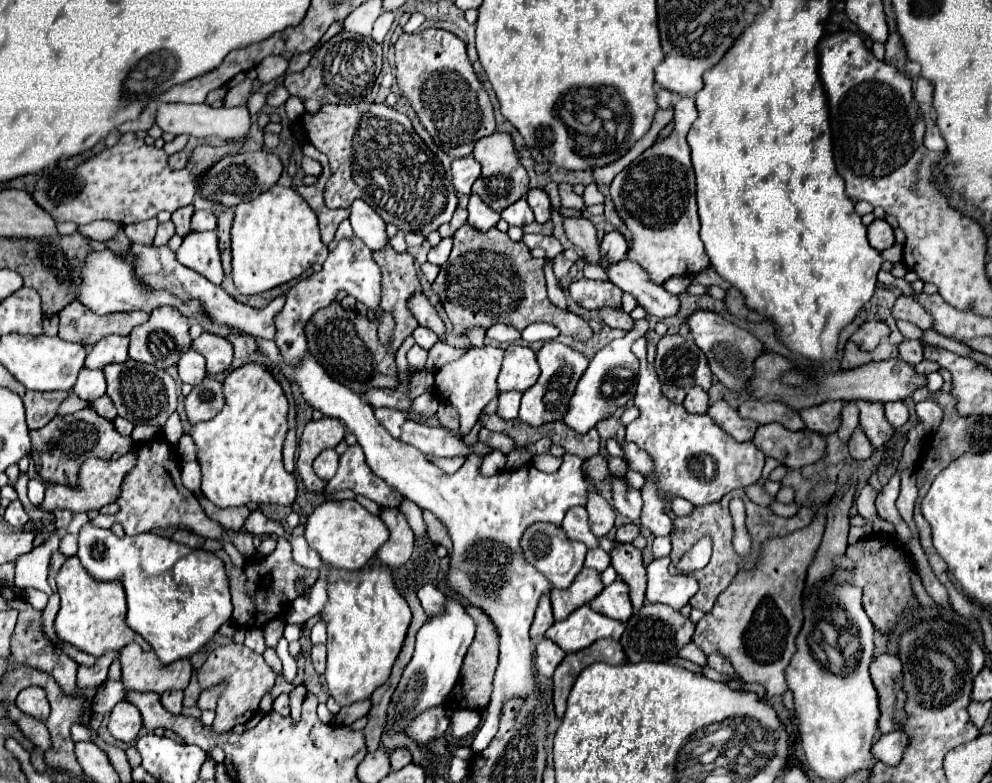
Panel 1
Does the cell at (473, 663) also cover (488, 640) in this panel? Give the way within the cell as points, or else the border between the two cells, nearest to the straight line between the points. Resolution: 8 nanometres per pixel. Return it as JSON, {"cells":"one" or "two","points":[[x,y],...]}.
{"cells":"one","points":[[483,651]]}

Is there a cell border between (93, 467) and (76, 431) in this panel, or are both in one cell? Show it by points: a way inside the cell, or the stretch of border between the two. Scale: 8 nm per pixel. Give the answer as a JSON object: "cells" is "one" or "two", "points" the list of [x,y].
{"cells":"two","points":[[53,483],[73,485],[73,483],[75,483],[75,481],[77,480],[77,475],[80,466],[88,458],[96,457],[101,459],[111,459]]}

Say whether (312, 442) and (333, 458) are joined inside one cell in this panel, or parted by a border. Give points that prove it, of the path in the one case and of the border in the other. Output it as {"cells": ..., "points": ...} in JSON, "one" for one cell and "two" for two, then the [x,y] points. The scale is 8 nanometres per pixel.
{"cells":"two","points":[[325,483],[324,480],[322,480],[314,472],[313,463],[324,450],[334,449]]}

